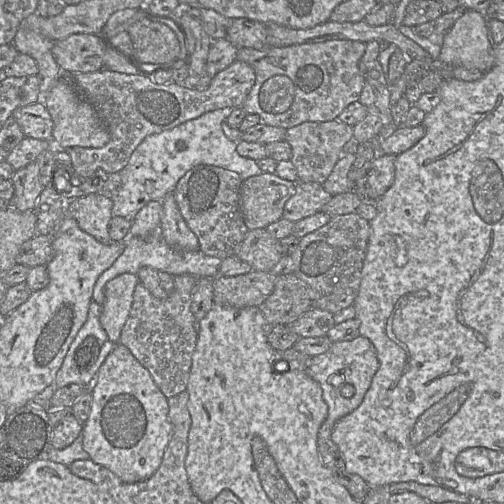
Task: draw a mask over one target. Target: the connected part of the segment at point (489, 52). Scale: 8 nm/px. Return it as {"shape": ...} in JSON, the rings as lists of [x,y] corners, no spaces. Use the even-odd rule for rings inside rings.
{"shape":[[[467,9],[444,34],[439,61],[450,67],[488,72],[495,64],[495,56],[486,18]]]}

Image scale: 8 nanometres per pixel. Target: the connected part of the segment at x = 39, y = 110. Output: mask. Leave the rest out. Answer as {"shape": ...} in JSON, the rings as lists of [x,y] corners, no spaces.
{"shape":[[[42,102],[19,107],[12,116],[26,137],[51,141],[53,121],[48,109]]]}

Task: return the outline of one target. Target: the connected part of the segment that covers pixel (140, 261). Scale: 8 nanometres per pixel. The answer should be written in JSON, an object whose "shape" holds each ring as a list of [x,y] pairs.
{"shape":[[[160,225],[160,230],[147,237],[133,236],[126,239],[126,247],[122,254],[112,266],[104,271],[98,278],[94,286],[92,300],[99,304],[103,304],[105,300],[104,289],[108,281],[124,273],[137,275],[138,270],[144,266],[166,272],[171,276],[189,274],[196,278],[215,278],[218,276],[218,269],[221,262],[222,260],[219,258],[207,256],[200,250],[183,251],[169,246],[162,237]]]}

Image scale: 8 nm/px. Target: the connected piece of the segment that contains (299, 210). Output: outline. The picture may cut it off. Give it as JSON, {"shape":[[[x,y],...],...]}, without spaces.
{"shape":[[[300,181],[295,184],[295,193],[285,203],[282,215],[283,218],[291,222],[297,222],[322,211],[323,206],[332,197],[322,184]]]}

